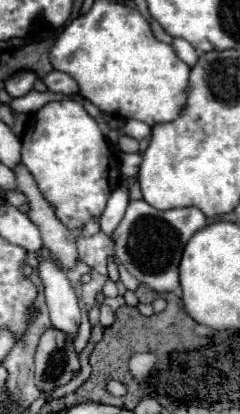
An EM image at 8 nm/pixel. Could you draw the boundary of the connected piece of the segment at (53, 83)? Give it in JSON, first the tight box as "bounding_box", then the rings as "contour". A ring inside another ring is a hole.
{"bounding_box":[42,70,78,96],"contour":[[[52,70],[50,74],[46,74],[42,78],[42,82],[46,84],[46,88],[50,92],[56,92],[56,94],[64,94],[64,96],[74,96],[78,94],[78,84],[64,72],[58,72],[58,70]]]}

